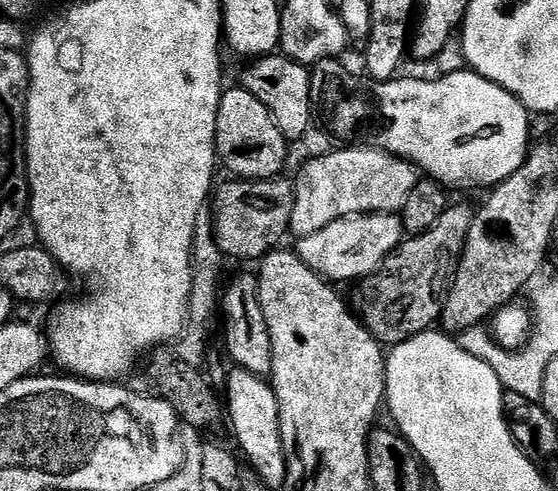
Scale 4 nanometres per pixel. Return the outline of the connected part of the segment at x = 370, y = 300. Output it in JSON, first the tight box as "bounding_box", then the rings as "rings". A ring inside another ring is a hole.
{"bounding_box":[294,203,472,345],"rings":[[[458,203],[455,207],[453,204],[447,206],[446,211],[439,217],[438,223],[429,227],[422,235],[411,235],[403,238],[402,221],[397,214],[355,215],[334,221],[330,225],[326,225],[321,231],[309,234],[306,238],[298,239],[294,251],[317,275],[330,283],[364,277],[374,272],[382,264],[375,275],[370,275],[367,279],[359,281],[358,288],[354,291],[354,303],[352,299],[352,310],[361,319],[362,324],[373,333],[374,338],[379,343],[393,345],[431,330],[441,320],[444,302],[442,255],[446,259],[452,258],[451,260],[453,260],[456,253],[461,252],[470,232],[471,218],[472,211],[469,211],[464,204]]]}

